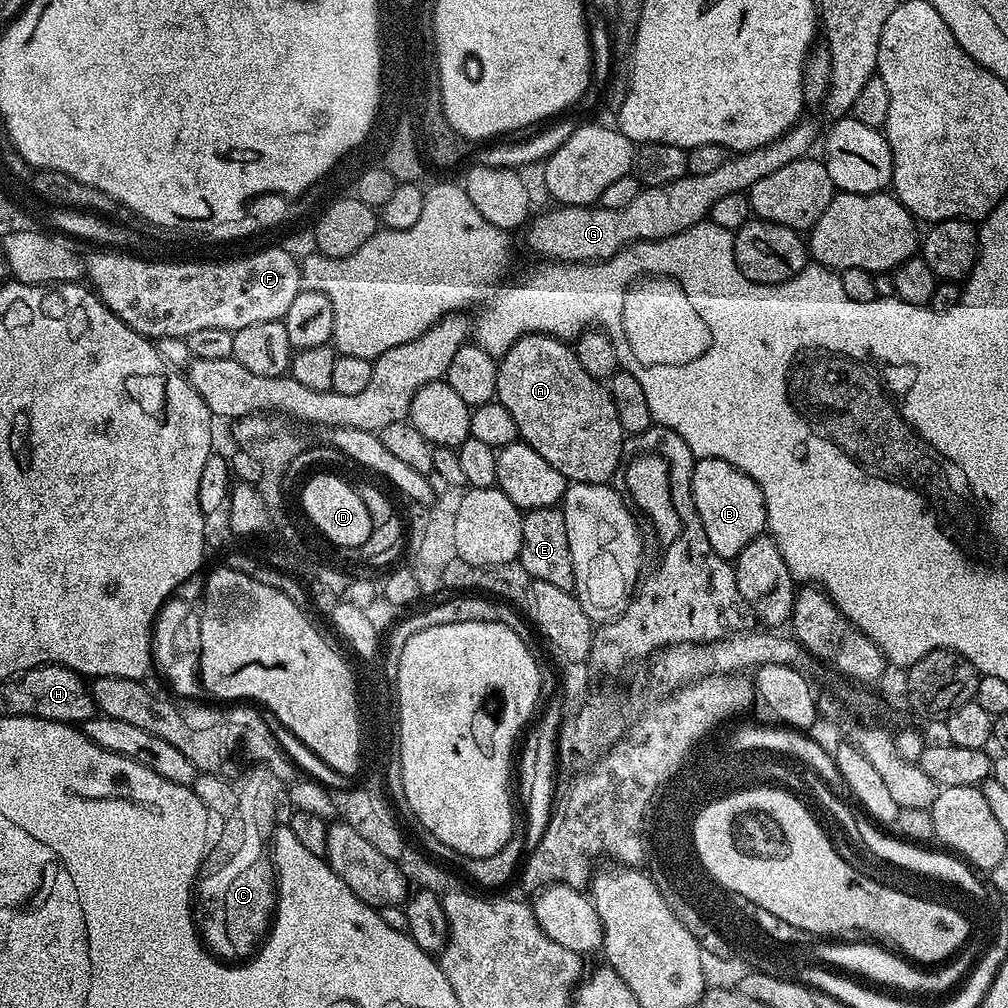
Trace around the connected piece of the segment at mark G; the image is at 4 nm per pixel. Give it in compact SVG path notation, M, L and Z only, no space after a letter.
M804 118L766 146L729 155L722 167L711 174L683 176L678 178L678 182L670 182L661 188L641 187L638 198L634 198L630 206L622 206L622 210L606 210L599 206L552 206L549 212L542 213L537 220L535 217L527 225L528 248L544 256L540 258L552 262L578 264L609 260L629 244L642 240L661 240L682 234L682 230L690 230L690 226L707 221L710 206L714 206L718 198L726 194L747 193L748 188L766 178L766 174L774 174L774 170L787 166L789 162L805 159L815 140L816 128Z

